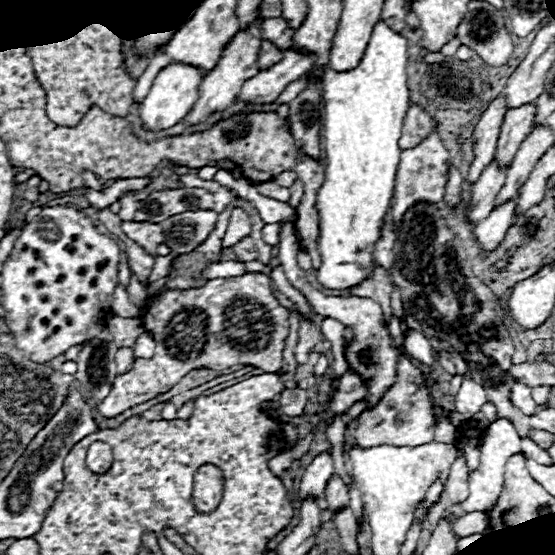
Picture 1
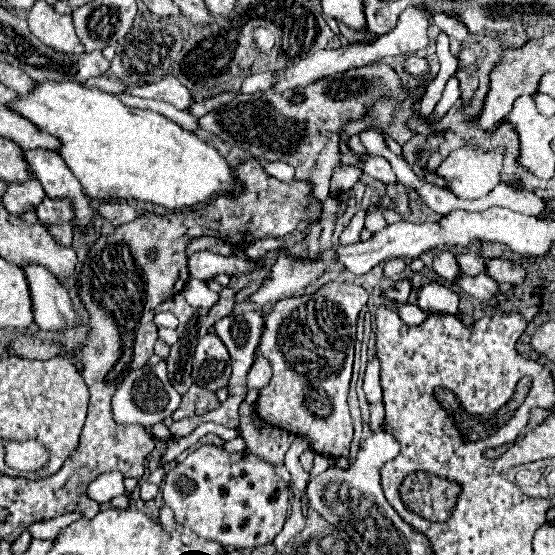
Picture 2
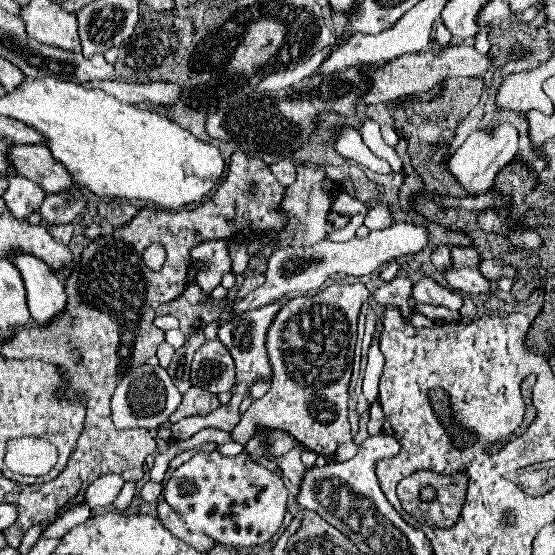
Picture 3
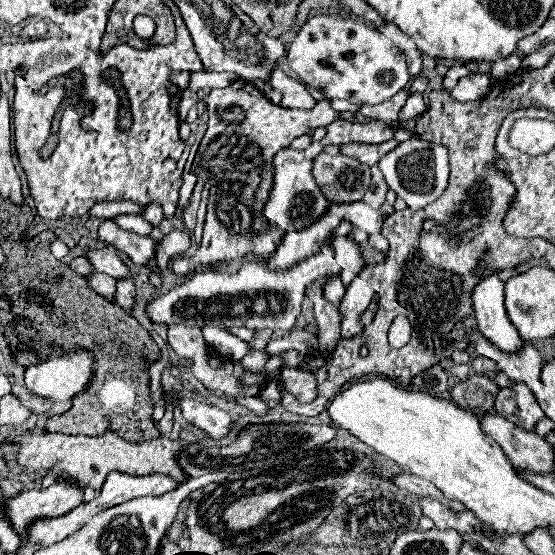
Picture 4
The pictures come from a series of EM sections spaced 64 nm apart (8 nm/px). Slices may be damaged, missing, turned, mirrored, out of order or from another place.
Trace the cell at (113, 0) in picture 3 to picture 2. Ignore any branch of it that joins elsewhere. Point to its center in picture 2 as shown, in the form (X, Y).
(107, 20)

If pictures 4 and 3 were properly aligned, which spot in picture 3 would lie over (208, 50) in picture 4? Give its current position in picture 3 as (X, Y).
(362, 481)

